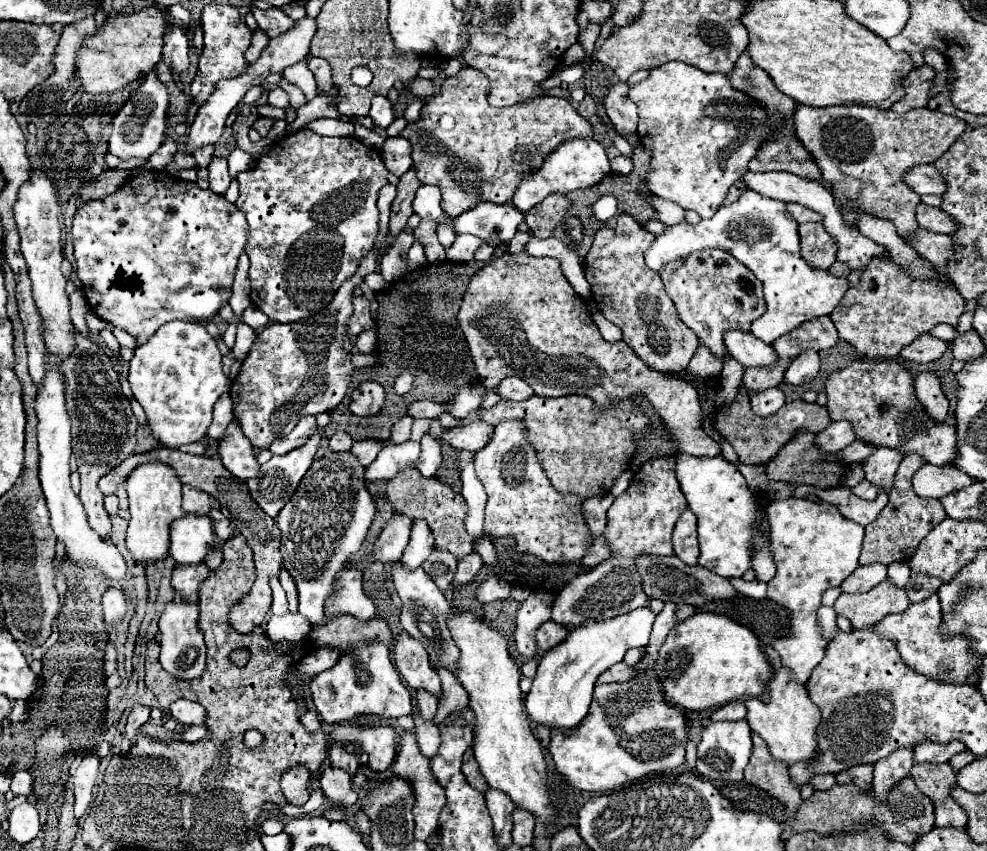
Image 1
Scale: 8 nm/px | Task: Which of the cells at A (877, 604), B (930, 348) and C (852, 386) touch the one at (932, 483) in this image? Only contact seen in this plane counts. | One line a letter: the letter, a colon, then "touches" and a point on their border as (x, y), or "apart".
A: apart
B: apart
C: touches (936, 465)

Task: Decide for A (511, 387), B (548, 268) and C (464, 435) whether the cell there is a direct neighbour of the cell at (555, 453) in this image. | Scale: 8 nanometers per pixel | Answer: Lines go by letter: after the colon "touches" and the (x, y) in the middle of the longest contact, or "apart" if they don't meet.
A: touches (516, 400)
B: touches (584, 395)
C: touches (471, 422)

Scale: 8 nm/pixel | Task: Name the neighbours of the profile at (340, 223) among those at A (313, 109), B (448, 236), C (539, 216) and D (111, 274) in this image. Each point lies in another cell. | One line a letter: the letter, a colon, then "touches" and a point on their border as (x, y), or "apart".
A: touches (294, 131)
B: apart
C: apart
D: touches (246, 224)

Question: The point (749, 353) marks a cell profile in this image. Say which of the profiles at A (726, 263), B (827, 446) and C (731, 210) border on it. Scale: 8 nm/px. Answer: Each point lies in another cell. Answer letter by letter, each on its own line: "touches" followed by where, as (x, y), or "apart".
A: touches (723, 337)
B: apart
C: touches (759, 338)

